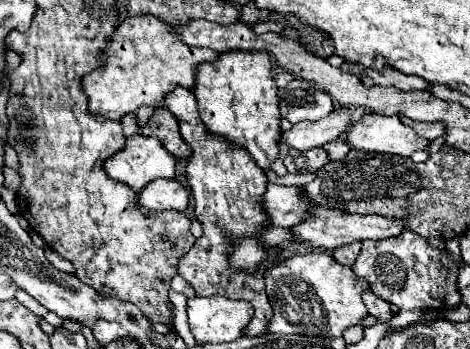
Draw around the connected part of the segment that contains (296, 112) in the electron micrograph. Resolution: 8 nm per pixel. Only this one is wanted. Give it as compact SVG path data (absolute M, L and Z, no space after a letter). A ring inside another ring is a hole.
M295 78L285 88L279 90L279 112L291 124L301 120L319 120L333 110L333 100L317 88L317 84L309 84L309 80Z

